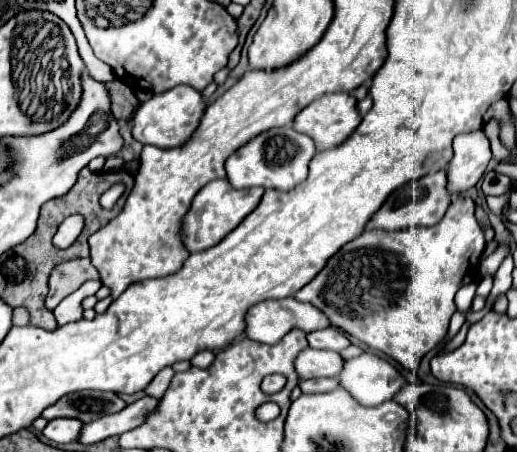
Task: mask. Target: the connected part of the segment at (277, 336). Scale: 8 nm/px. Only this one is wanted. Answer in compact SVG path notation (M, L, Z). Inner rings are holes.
M293 297L257 303L247 313L247 337L259 343L275 345L291 329L313 333L329 327L327 315L311 303L299 303Z

